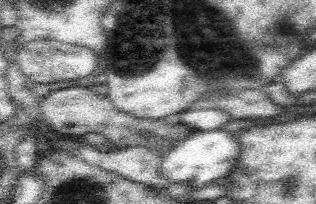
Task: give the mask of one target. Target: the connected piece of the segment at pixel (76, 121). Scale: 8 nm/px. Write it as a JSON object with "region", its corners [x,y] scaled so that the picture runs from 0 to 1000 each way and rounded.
{"region":[[[266,422],[180,436],[146,461],[127,500],[127,578],[193,672],[253,686],[266,657],[307,652],[329,676],[332,721],[465,716],[500,735],[509,770],[525,765],[541,725],[585,686],[611,642],[589,608],[541,608],[541,578],[484,588],[389,554],[329,461]]]}

